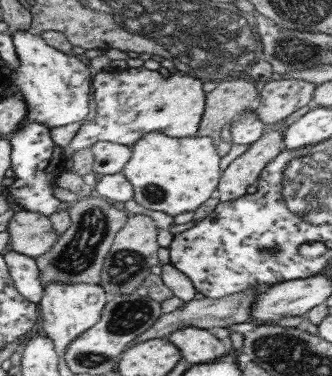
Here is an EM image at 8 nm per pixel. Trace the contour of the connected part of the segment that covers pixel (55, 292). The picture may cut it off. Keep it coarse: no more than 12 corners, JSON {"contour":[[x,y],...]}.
{"contour":[[49,284],[38,322],[59,356],[99,321],[95,284]]}

